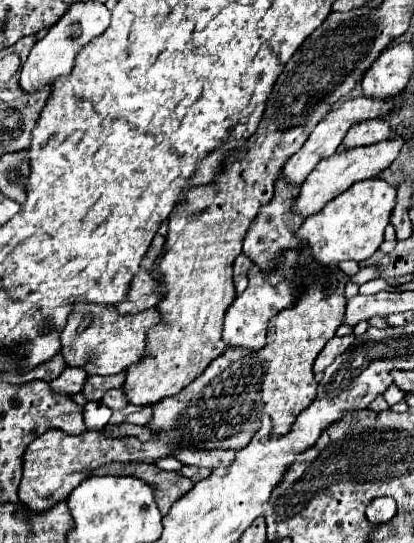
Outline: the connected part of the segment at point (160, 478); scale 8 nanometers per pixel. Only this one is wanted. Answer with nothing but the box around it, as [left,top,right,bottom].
[91,463,195,515]

